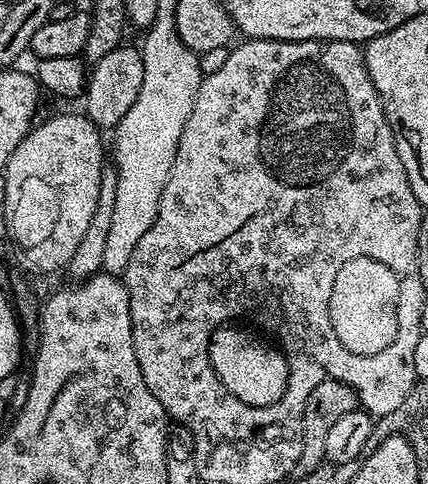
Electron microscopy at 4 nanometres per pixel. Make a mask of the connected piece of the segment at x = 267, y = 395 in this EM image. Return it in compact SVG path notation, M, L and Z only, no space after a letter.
M225 325L212 335L208 352L214 373L218 373L222 385L226 385L238 401L246 401L246 405L255 407L274 405L288 388L288 359L279 346L263 343L250 332L239 331L238 328L236 325Z

